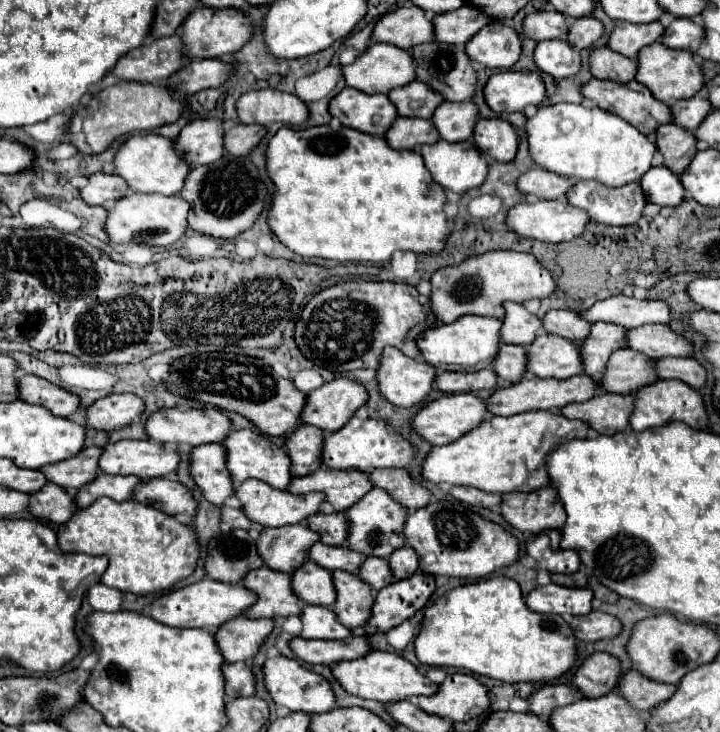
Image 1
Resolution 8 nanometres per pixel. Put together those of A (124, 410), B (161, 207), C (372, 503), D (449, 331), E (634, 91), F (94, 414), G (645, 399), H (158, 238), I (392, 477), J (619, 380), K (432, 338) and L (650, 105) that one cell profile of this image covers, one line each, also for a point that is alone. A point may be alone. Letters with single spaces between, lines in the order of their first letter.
A F
B H
C
D K
E L
G
I
J

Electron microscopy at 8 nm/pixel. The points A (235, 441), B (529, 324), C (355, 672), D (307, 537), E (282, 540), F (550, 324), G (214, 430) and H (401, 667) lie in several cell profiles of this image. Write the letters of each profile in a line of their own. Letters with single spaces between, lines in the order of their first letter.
A
B
C H
D E
F
G

